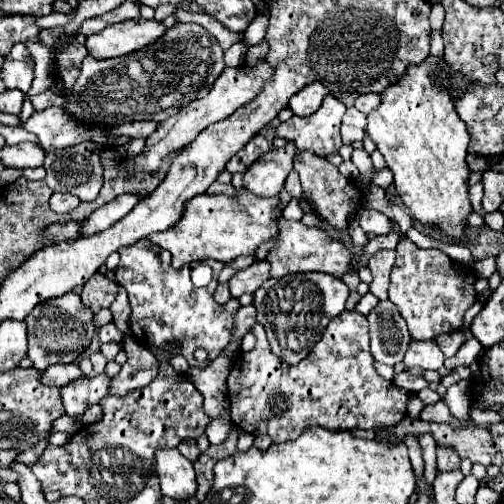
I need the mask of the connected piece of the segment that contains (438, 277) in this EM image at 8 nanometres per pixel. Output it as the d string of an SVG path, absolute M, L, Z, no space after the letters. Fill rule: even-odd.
M401 237L397 243L397 261L391 269L389 301L393 301L407 321L411 339L425 341L445 333L461 329L465 311L475 303L475 281L471 273L465 273L463 265L455 265L439 249L421 249L409 237Z

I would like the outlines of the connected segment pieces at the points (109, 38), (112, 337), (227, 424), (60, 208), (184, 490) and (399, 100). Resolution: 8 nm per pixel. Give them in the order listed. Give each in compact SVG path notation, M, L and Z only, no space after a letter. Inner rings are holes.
M127 19L87 37L85 47L93 59L121 57L153 43L163 33L165 27L155 19Z
M107 323L99 329L99 341L101 343L109 343L109 341L121 341L123 333L115 327L115 323Z
M213 419L209 423L209 427L205 429L205 433L207 433L211 445L223 443L227 439L227 435L231 433L231 419Z
M53 193L49 199L51 209L57 213L71 213L79 203L81 203L79 197L75 197L71 193Z
M177 449L155 451L155 467L161 481L161 493L173 499L189 499L195 495L197 481L193 463Z
M429 55L425 63L411 65L407 75L381 93L381 105L367 115L367 133L395 175L395 191L407 211L429 229L465 239L467 219L473 213L469 201L467 147L469 133L455 113L451 99L461 95L465 79L453 73L443 59Z

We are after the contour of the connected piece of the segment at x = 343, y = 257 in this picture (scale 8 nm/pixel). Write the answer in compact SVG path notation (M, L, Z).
M279 219L279 235L275 237L277 247L273 247L267 253L267 263L271 265L271 277L285 277L289 273L307 273L307 271L321 271L335 277L341 277L347 273L347 267L351 261L355 261L355 255L335 237L331 237L325 229L317 227L305 227L301 221L287 221Z

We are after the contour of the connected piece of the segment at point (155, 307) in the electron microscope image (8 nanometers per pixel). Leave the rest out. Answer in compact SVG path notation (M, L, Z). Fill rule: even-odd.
M141 239L131 247L123 247L119 251L121 261L115 271L117 283L123 285L129 293L131 319L129 327L135 339L145 347L167 347L173 341L179 343L179 349L185 349L185 359L191 367L207 367L229 343L233 329L233 313L239 309L235 299L227 301L227 305L217 305L213 301L213 293L217 287L217 275L223 269L223 263L209 261L207 265L213 269L213 281L207 287L193 287L191 283L191 265L183 265L181 269L171 267L171 255L149 241ZM195 349L207 351L207 361L199 363L193 359Z

